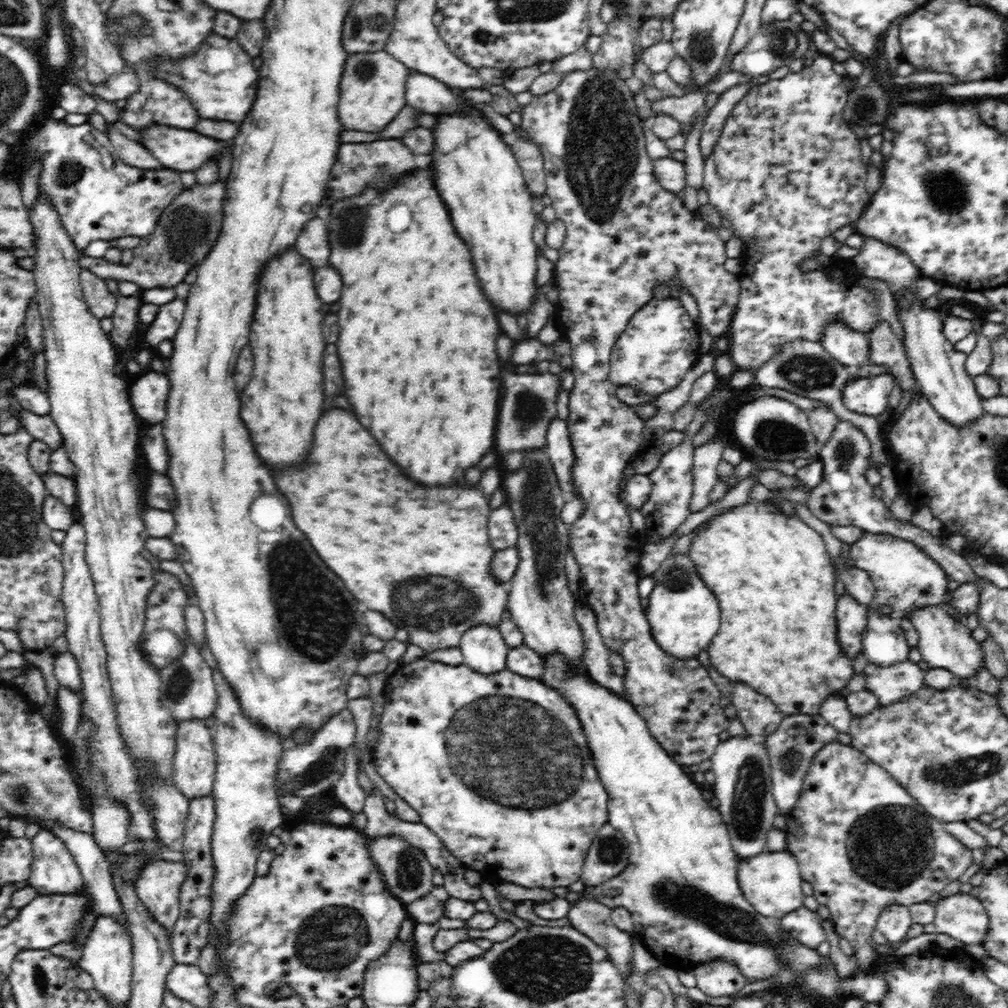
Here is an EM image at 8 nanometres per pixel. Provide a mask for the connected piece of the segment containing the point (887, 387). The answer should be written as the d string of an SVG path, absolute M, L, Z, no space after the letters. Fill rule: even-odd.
M890 376L850 378L843 386L842 400L848 411L878 417L888 407L888 396L894 385Z

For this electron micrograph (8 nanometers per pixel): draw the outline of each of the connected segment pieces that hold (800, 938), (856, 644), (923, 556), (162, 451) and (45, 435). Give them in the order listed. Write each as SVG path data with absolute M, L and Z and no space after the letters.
M801 907L779 920L780 926L792 940L803 946L816 949L826 941L826 932L822 928L820 916L808 908Z
M838 596L838 642L842 652L854 660L863 652L863 635L867 630L867 605L860 604L853 596Z
M865 531L851 544L850 557L854 561L854 568L870 573L871 580L874 580L876 592L868 606L874 609L890 606L892 612L889 615L892 618L903 619L906 608L921 607L930 603L944 606L948 598L949 574L912 541L886 533Z
M156 423L146 429L146 434L141 440L142 450L146 459L146 465L149 469L162 475L166 475L170 457L168 457L168 448L163 436L162 423Z
M10 406L11 414L16 416L25 430L35 440L44 442L51 450L56 451L62 447L62 439L56 424L49 415L36 415L22 408L20 412Z

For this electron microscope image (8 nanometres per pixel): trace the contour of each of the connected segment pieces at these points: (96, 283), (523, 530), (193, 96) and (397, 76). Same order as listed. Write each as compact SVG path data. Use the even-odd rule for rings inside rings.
M83 269L78 277L89 311L98 319L110 318L117 305L116 296L106 287L106 281L88 269Z
M544 449L521 454L524 466L510 471L502 480L506 501L510 503L518 525L519 535L515 546L520 555L516 572L510 580L511 594L507 608L528 648L536 651L541 658L559 654L565 660L569 674L585 674L585 678L589 678L583 659L583 632L575 617L575 606L581 599L576 599L568 589L564 571L571 524L561 519L561 510L573 498L570 493L560 489L554 467Z
M216 34L208 35L206 40L199 44L198 51L173 61L164 59L163 64L152 68L158 79L186 94L200 116L226 122L242 122L252 110L256 98L256 84L259 82L259 74L254 74L252 70L255 70L252 57L240 48L238 41L228 40ZM220 54L224 54L224 58Z
M386 49L376 51L348 53L346 64L344 64L343 78L339 92L339 119L346 130L359 130L360 132L382 132L404 108L405 86L410 74L404 66L403 61L396 60Z

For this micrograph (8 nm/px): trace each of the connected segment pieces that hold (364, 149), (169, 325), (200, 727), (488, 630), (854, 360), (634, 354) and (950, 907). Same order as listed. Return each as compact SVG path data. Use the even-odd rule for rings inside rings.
M401 139L374 140L374 142L348 142L340 144L336 162L333 164L330 178L325 188L322 210L341 197L350 197L350 194L359 193L366 185L374 184L380 189L380 184L388 184L400 172L408 172L416 158L415 154Z
M174 298L168 304L158 308L156 318L148 325L143 340L148 347L154 349L160 342L171 341L177 332L185 312L185 300Z
M192 717L177 723L174 777L176 785L186 793L188 800L212 793L215 781L216 744L212 729L204 723L205 719L206 717Z
M478 623L463 632L459 642L463 660L472 670L492 674L507 668L508 645L499 629Z
M830 324L820 343L830 356L846 367L866 362L871 351L868 335L849 330L843 324Z
M671 296L660 300L654 297L646 306L632 314L625 325L624 333L617 337L610 354L609 379L616 387L628 386L637 392L658 396L678 387L679 382L701 356L697 324L690 318L682 303Z
M952 894L934 906L936 933L947 934L964 945L982 945L986 940L990 916L984 906L969 894Z

